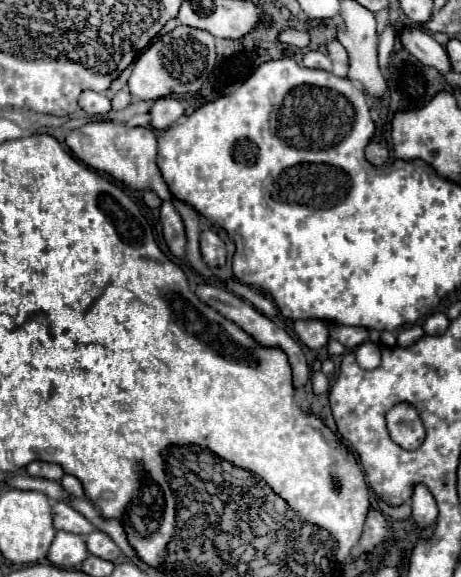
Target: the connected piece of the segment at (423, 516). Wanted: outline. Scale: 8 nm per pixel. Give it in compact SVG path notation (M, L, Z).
M417 483L415 489L413 489L411 509L413 509L413 519L415 519L415 523L417 523L419 529L429 527L437 519L435 499L433 499L431 491L423 483Z

